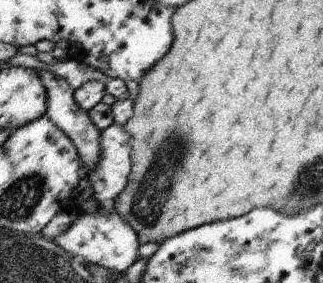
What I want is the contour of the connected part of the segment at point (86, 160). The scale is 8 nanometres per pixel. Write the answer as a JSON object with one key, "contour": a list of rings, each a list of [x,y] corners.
{"contour":[[[34,70],[40,77],[40,83],[45,91],[46,111],[44,115],[64,132],[64,135],[72,142],[76,148],[79,163],[84,168],[91,168],[97,160],[99,154],[99,130],[90,122],[87,112],[82,111],[74,103],[73,89],[57,75],[46,70]]]}

